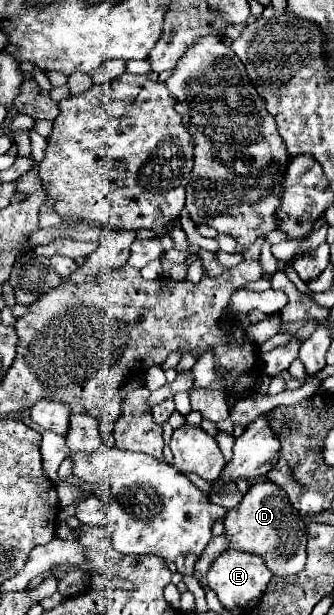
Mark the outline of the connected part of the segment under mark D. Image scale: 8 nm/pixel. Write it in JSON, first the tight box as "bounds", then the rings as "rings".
{"bounds":[223,484,307,576],"rings":[[[253,484],[241,504],[225,514],[223,526],[223,536],[229,540],[229,548],[261,556],[273,576],[291,576],[303,570],[307,560],[307,528],[277,484]]]}

